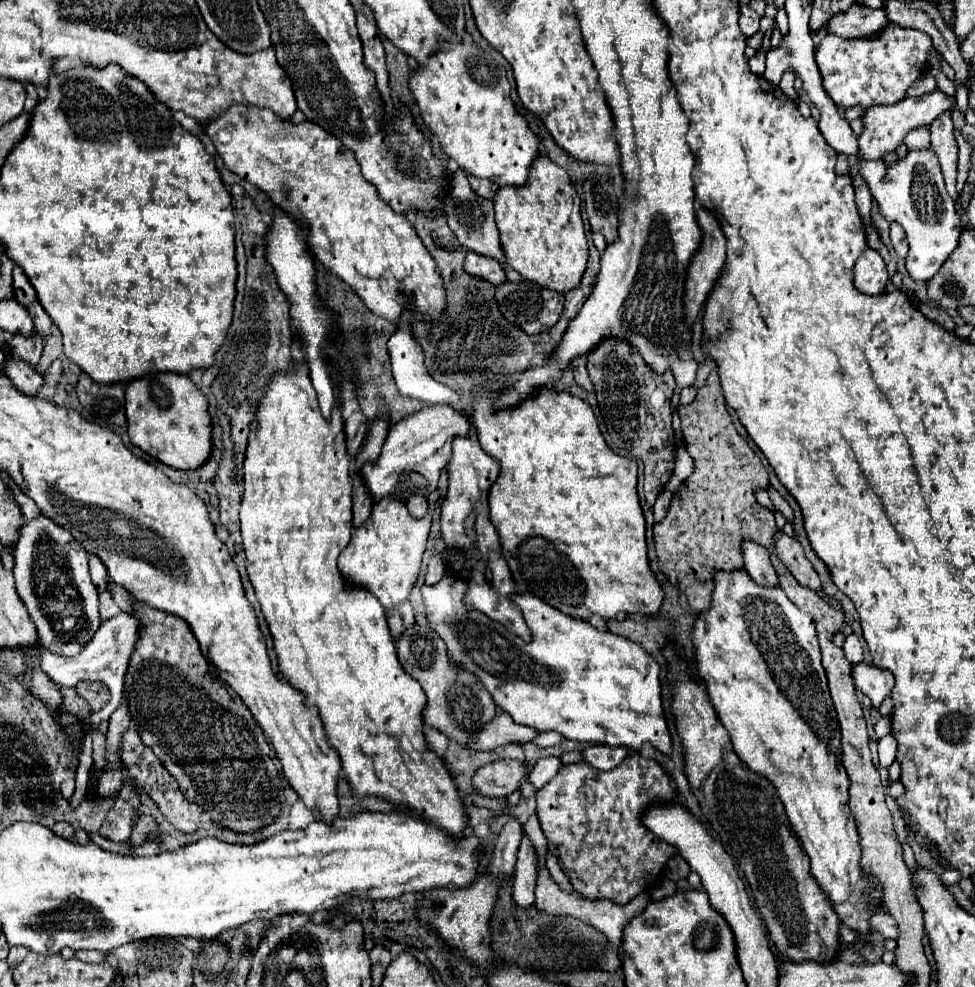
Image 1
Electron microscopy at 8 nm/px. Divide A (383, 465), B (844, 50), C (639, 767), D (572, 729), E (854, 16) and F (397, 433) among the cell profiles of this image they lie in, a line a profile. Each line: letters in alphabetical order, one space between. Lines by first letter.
A F
B
C
D
E

